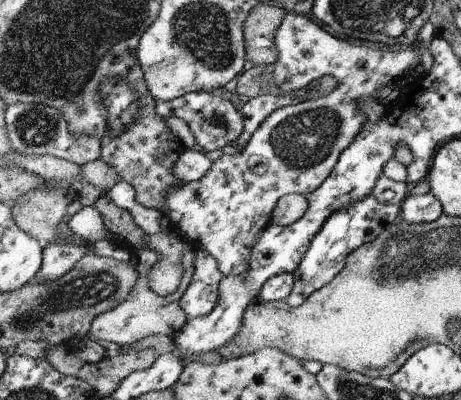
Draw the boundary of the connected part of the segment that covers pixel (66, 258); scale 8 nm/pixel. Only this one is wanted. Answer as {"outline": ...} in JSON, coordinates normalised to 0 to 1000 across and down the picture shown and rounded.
{"outline":[[[104,608],[93,623],[93,663],[82,685],[76,688],[78,710],[98,710],[139,693],[167,658],[176,643],[200,633],[193,610],[139,610],[121,613]]]}

